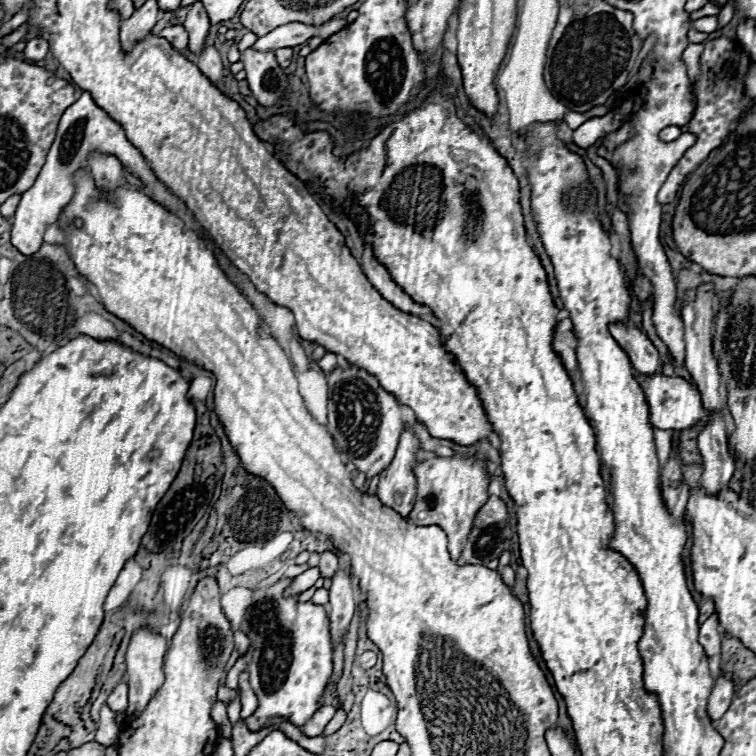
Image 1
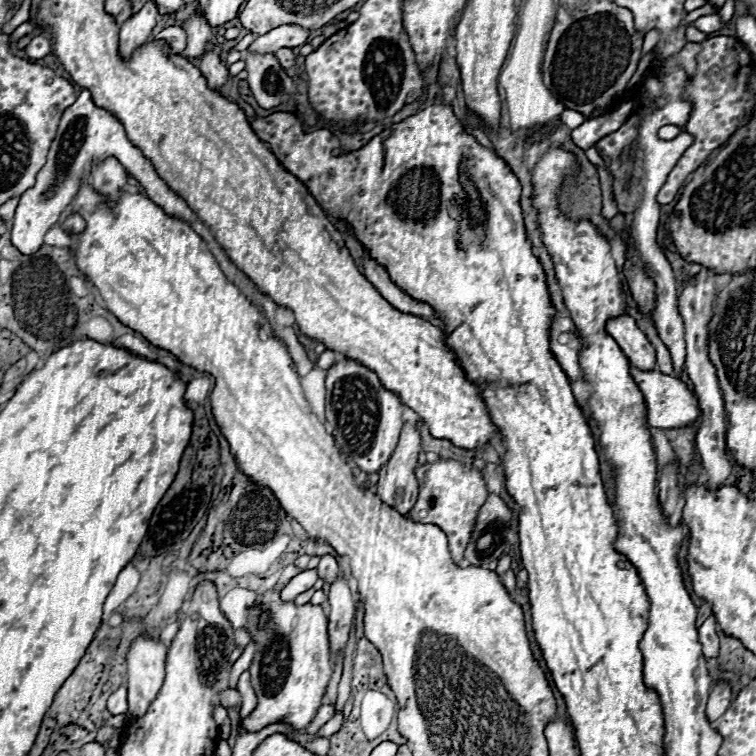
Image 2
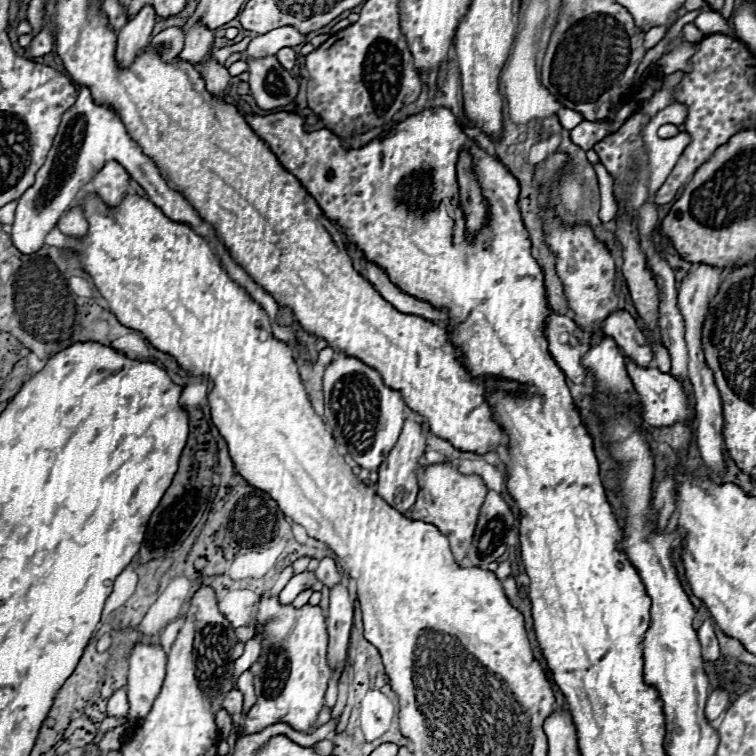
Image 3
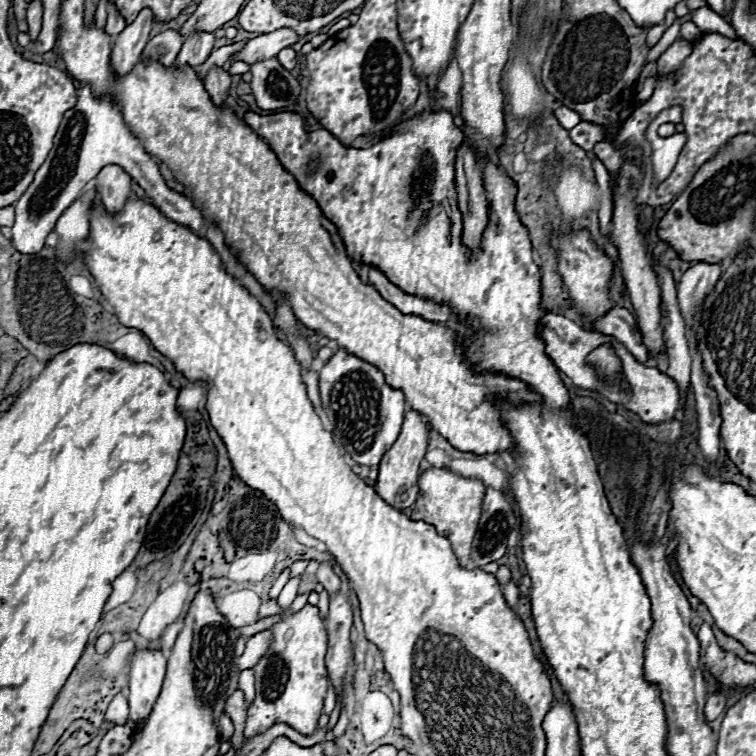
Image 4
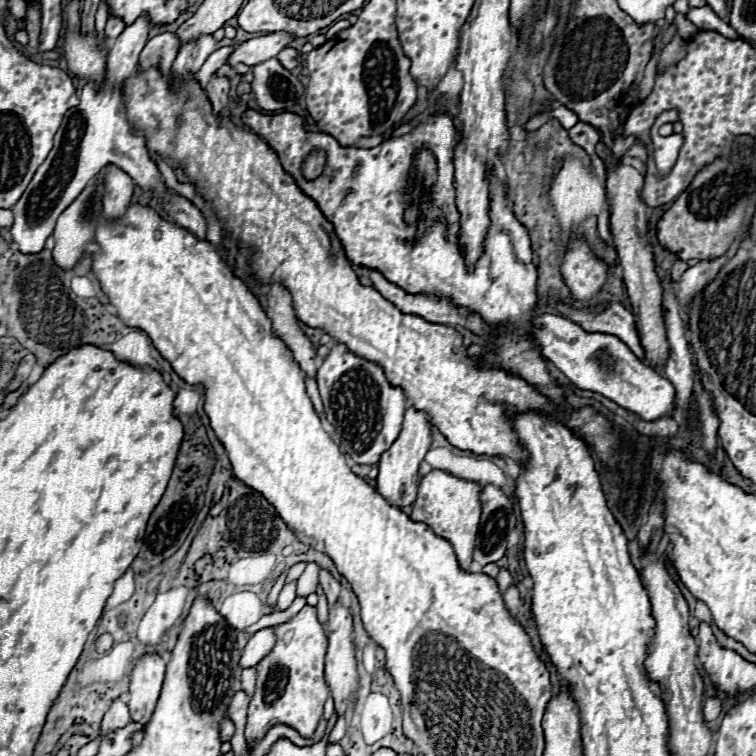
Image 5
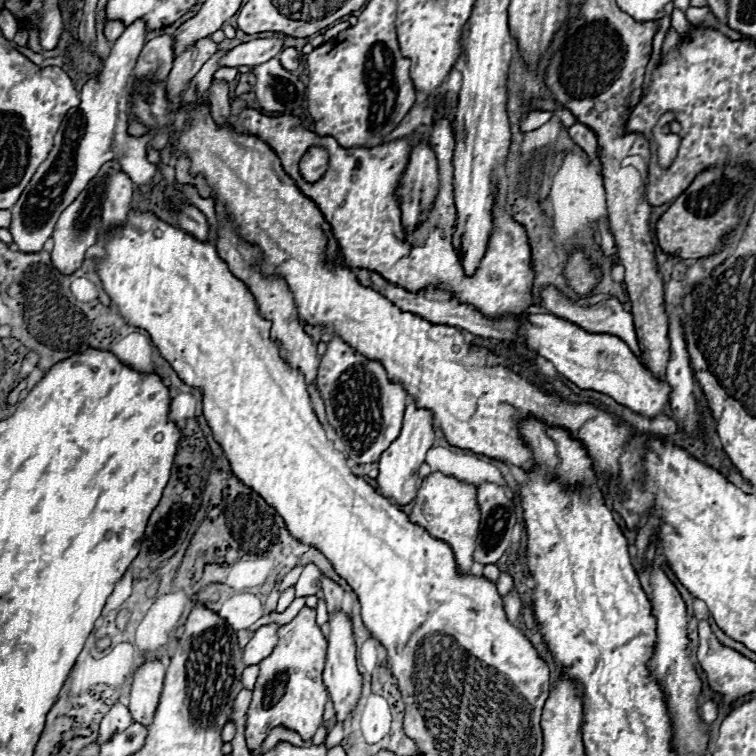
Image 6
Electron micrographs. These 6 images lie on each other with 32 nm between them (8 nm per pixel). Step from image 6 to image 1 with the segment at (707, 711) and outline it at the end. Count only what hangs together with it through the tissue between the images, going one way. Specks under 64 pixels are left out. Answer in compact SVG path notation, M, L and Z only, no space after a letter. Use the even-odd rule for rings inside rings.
M720 676L712 688L710 700L708 700L708 716L710 720L720 720L720 716L728 710L734 696L734 684L730 678Z

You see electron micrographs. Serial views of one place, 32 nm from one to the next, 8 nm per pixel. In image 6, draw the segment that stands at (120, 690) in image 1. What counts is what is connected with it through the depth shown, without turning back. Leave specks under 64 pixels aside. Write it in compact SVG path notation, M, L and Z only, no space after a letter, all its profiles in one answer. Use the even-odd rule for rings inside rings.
M114 704L114 708L104 716L102 724L100 724L100 732L98 732L98 740L96 744L104 744L108 742L116 732L124 732L130 724L132 724L132 716L130 710L124 704Z

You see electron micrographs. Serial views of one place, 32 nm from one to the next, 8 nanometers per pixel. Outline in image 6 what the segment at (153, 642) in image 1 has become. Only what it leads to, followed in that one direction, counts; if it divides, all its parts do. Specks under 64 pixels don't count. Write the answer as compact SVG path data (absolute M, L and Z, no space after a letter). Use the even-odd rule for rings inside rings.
M148 660L138 666L130 692L130 712L134 722L150 726L164 686L164 666L160 660Z

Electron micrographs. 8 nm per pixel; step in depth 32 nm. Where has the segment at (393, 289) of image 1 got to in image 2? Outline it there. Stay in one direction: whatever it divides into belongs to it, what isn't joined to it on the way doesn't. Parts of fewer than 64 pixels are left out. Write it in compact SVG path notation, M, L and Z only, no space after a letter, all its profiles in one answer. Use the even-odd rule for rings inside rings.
M364 256L364 276L374 284L374 288L400 312L406 314L414 314L414 316L422 316L422 318L440 318L436 314L436 310L432 310L428 304L418 302L410 296L406 296L406 292L402 292L388 276L388 272L376 264L372 258Z

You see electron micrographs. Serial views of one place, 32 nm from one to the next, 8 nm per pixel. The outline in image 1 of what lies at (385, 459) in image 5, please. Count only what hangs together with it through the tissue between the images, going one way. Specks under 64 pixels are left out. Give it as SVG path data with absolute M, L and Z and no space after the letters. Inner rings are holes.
M406 426L400 434L400 442L392 462L380 472L378 498L384 506L394 508L404 518L410 514L416 498L416 478L412 470L416 466L418 450L420 440L414 434L412 426Z

